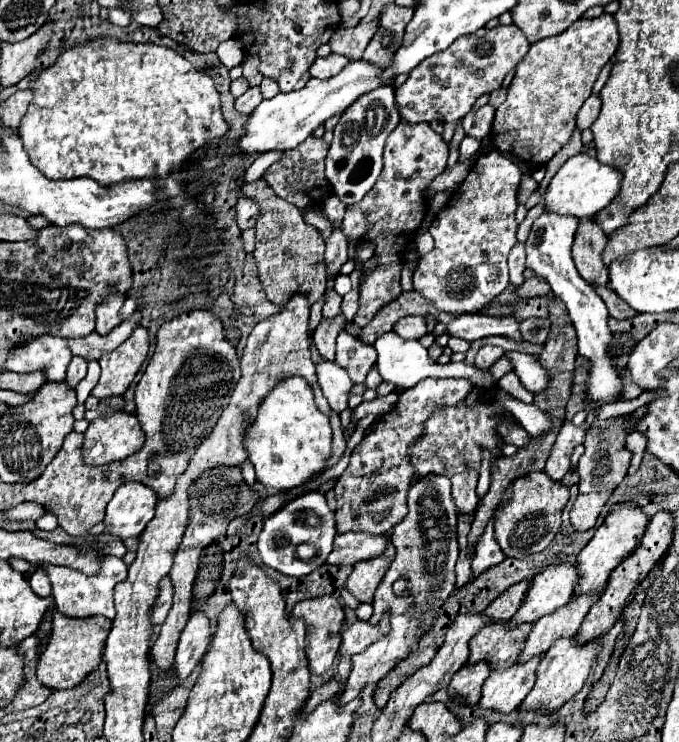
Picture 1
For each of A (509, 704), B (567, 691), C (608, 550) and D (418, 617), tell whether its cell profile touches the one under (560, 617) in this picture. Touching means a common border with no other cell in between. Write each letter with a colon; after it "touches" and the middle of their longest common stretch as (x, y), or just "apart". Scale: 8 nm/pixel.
A: touches (530, 658)
B: touches (556, 640)
C: touches (587, 592)
D: apart

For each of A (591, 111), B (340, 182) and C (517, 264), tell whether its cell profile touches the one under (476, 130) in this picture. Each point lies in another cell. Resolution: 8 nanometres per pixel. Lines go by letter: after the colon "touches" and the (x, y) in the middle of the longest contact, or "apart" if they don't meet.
A: apart
B: apart
C: apart

